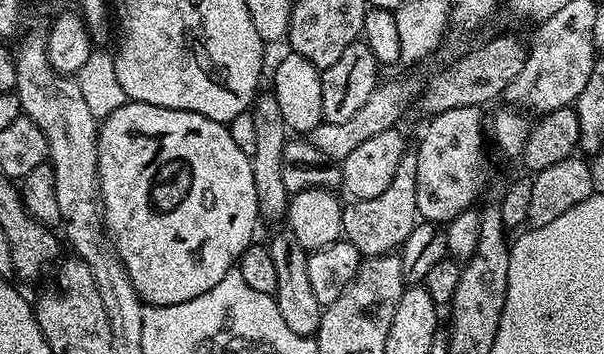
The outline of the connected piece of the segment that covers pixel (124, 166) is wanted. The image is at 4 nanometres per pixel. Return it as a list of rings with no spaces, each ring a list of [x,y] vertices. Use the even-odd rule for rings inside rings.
[[[126,100],[125,104],[100,122],[97,134],[97,175],[101,179],[101,208],[107,240],[127,267],[127,275],[135,291],[141,296],[142,302],[150,305],[178,305],[195,299],[195,295],[203,295],[203,291],[211,291],[211,287],[215,287],[215,283],[219,283],[223,275],[230,273],[240,262],[246,249],[254,244],[253,232],[257,229],[259,214],[253,162],[250,154],[239,151],[235,139],[231,139],[228,128],[222,122],[212,121],[191,111],[155,107],[151,103]]]

